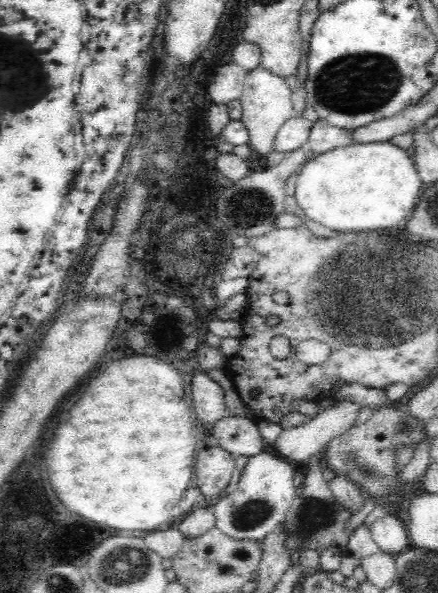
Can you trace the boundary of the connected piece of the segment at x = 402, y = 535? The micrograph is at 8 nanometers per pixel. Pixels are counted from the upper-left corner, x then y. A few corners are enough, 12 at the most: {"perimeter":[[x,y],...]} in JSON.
{"perimeter":[[391,514],[373,522],[370,534],[383,552],[412,547],[405,525]]}

